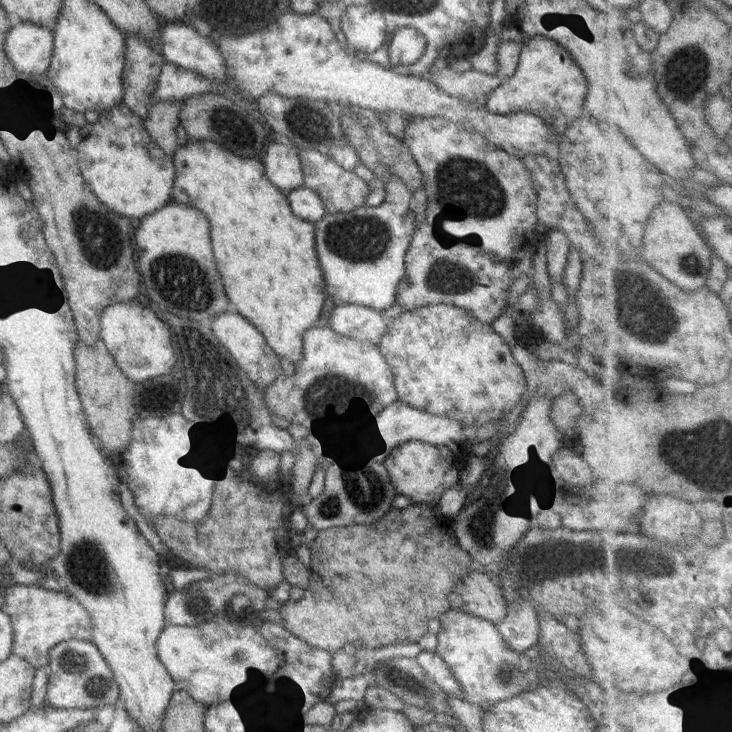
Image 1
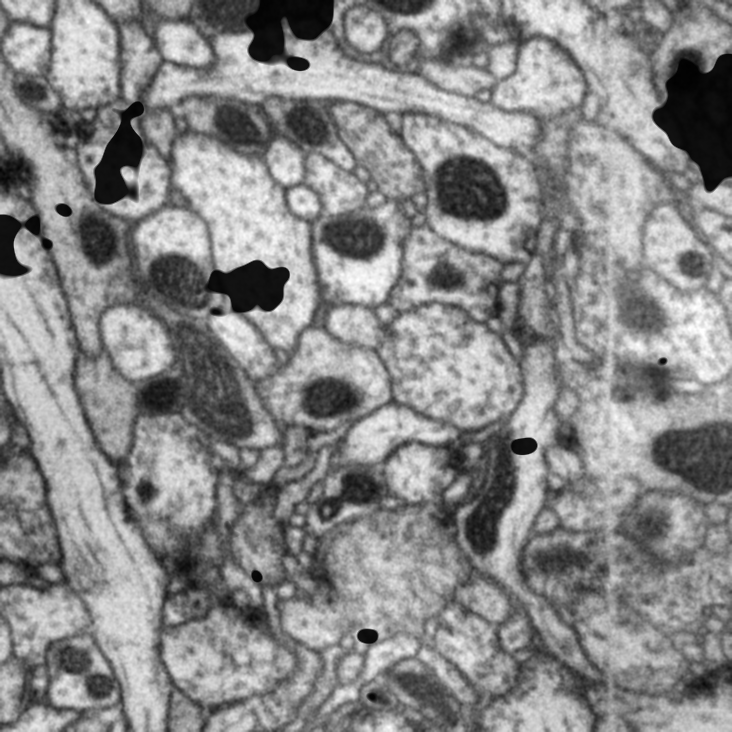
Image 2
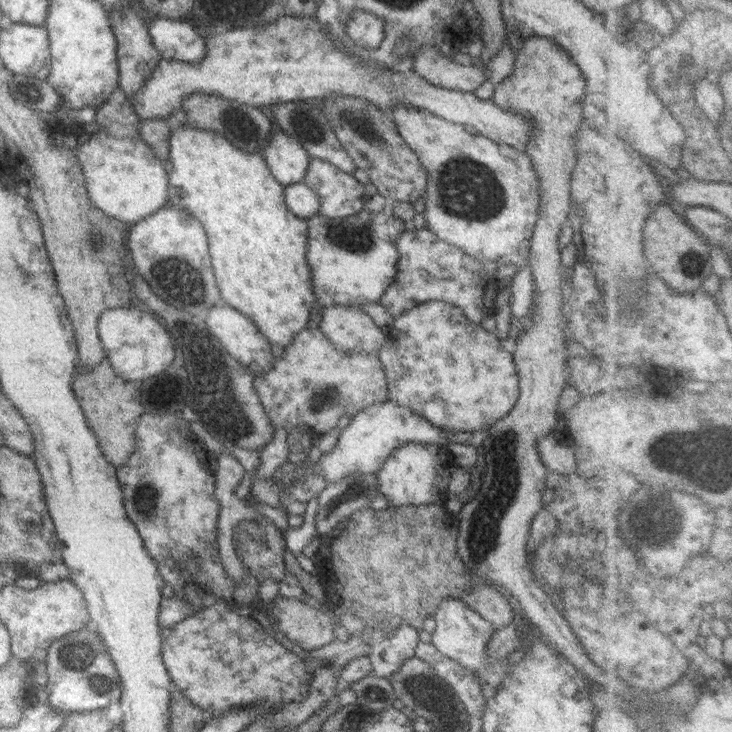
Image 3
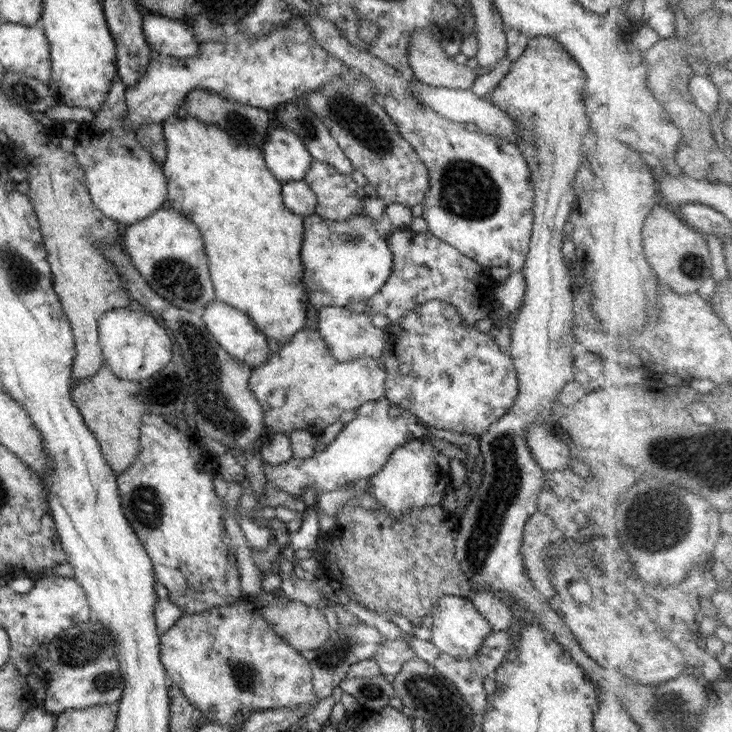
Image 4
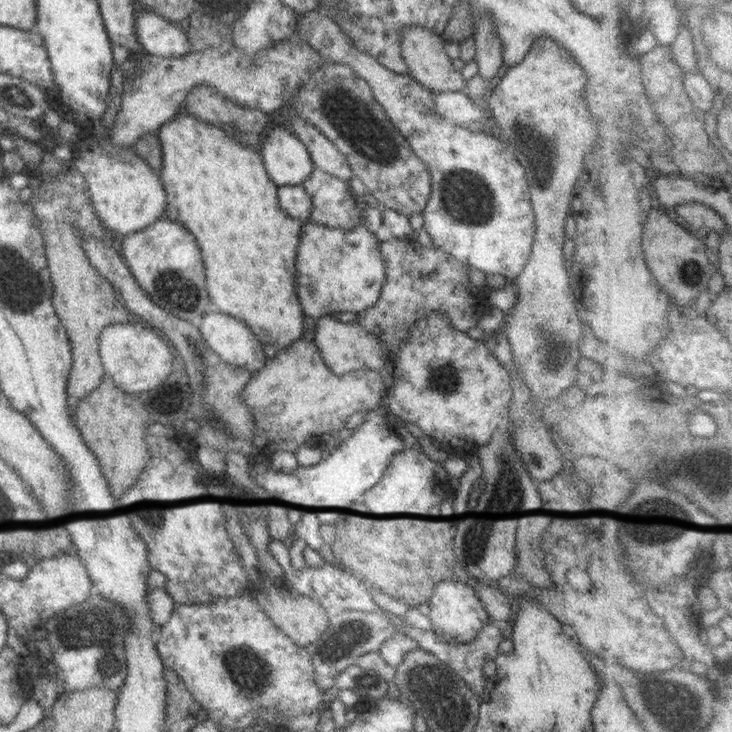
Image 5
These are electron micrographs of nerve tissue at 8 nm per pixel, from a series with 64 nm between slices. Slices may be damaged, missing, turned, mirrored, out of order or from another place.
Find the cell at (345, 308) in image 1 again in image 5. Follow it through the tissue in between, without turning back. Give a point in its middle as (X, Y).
(345, 348)

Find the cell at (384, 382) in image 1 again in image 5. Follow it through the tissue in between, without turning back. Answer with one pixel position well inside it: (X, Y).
(295, 400)

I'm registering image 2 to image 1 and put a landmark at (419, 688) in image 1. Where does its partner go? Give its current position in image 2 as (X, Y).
(419, 688)

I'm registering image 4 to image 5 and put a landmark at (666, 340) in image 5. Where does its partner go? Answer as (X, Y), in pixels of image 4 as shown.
(666, 332)

